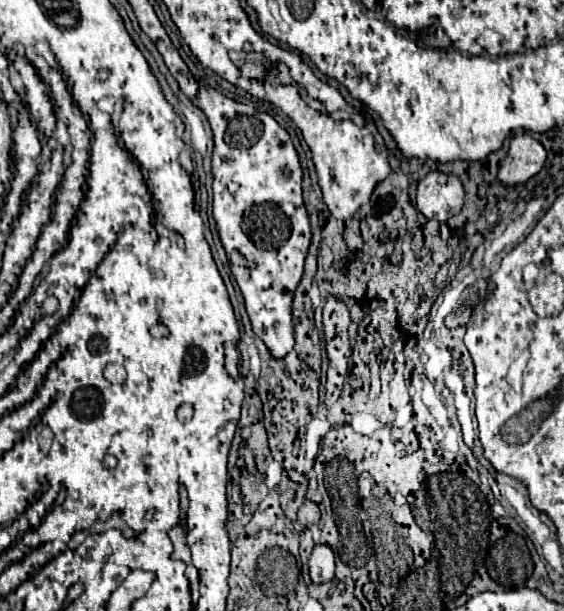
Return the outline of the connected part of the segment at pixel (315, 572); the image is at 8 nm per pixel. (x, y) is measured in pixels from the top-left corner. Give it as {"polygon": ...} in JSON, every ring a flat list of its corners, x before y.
{"polygon":[[317,545,309,557,311,583,329,583,335,575,335,555,327,545]]}

